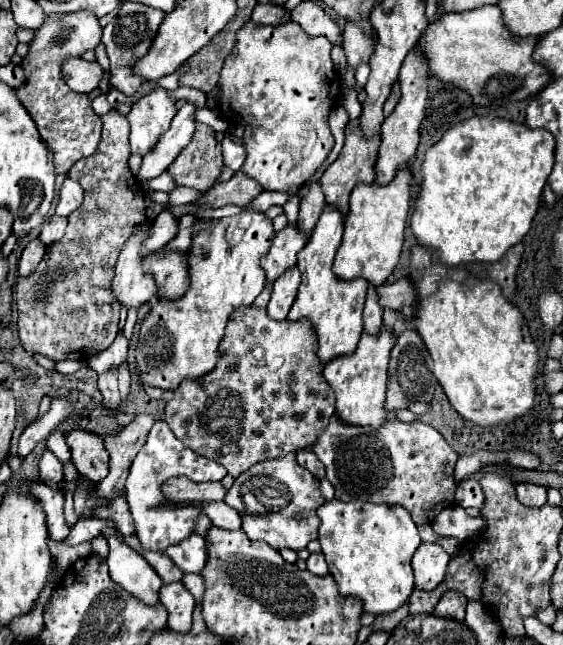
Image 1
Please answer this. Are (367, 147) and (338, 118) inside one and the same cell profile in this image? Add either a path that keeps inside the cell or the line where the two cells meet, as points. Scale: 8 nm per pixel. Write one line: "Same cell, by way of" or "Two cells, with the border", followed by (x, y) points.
Two cells, with the border (319, 182), (324, 172), (330, 167), (330, 164), (333, 164), (338, 159), (338, 156), (340, 156), (346, 141), (346, 126), (350, 121)

